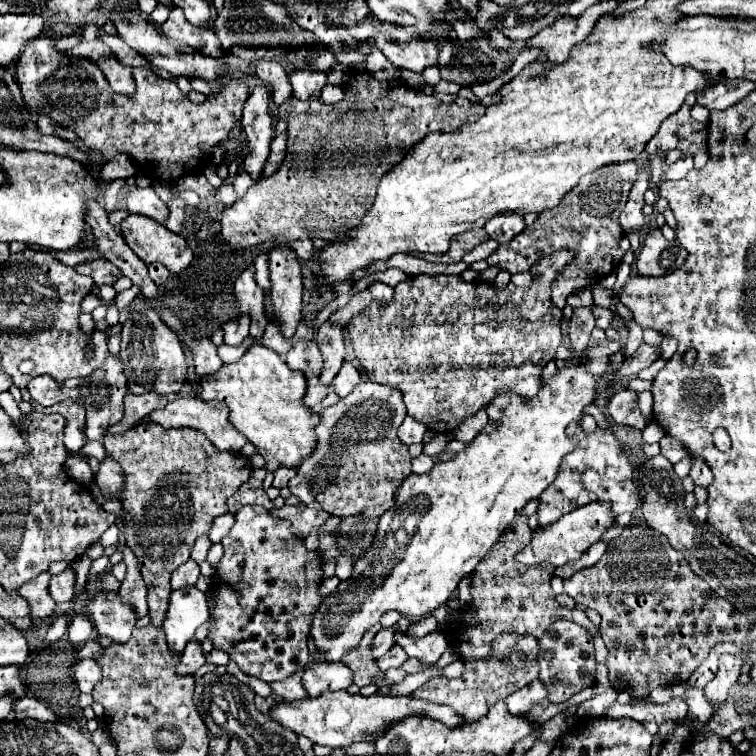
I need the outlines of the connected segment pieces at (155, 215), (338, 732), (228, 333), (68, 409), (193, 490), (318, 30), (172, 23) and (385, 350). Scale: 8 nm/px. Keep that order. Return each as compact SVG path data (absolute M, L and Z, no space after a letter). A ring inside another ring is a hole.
M132 188L128 192L128 212L144 214L156 222L164 222L168 216L166 204L156 196L154 188Z
M346 690L340 692L324 692L324 696L318 698L304 698L296 702L280 702L272 710L272 720L278 722L280 726L296 732L298 736L310 738L314 744L320 746L330 746L330 748L340 748L346 750L354 742L376 742L382 736L382 726L392 722L392 720L402 720L404 716L412 714L424 714L436 720L442 720L446 726L458 726L464 722L450 706L440 706L432 704L426 700L418 698L408 698L408 696L360 696L360 694L348 694Z
M242 314L234 320L228 320L224 324L224 344L230 344L230 346L238 346L242 344L242 340L248 336L248 328L250 328L250 316L248 314Z
M60 402L52 408L52 412L62 412L68 420L64 428L64 444L70 452L80 452L82 446L86 444L84 440L84 420L86 420L86 412L82 406L68 406L68 402ZM78 410L78 412L76 412Z
M142 422L136 428L130 428L128 432L122 432L120 436L104 436L102 444L114 460L124 470L124 488L120 490L120 502L122 502L122 532L124 532L124 544L134 552L140 572L144 576L146 588L148 588L148 608L150 618L154 626L162 626L166 610L168 610L168 596L170 596L170 574L184 564L190 558L192 546L198 536L204 534L204 526L198 524L198 516L220 516L228 512L226 500L250 478L252 466L248 458L234 452L220 452L202 432L196 432L194 428L164 428L154 422ZM184 488L188 488L190 494L190 510L194 520L184 524Z
M312 24L312 32L314 32L324 44L330 44L332 48L336 48L334 44L336 44L338 40L350 38L344 28L326 28L324 24Z
M174 8L168 16L168 20L160 26L164 36L176 40L178 44L202 48L206 46L205 55L212 58L220 58L222 50L218 44L216 34L210 30L210 26L194 26L184 18L182 8Z
M568 248L556 250L550 256L532 264L534 284L518 288L508 284L498 290L482 280L464 282L460 276L412 276L394 286L390 302L370 302L370 306L348 322L352 348L368 378L378 384L396 388L404 396L406 412L432 432L452 434L468 416L486 406L498 392L516 392L536 396L542 380L542 368L554 360L560 346L562 310L552 304L552 280L574 262L574 252Z

